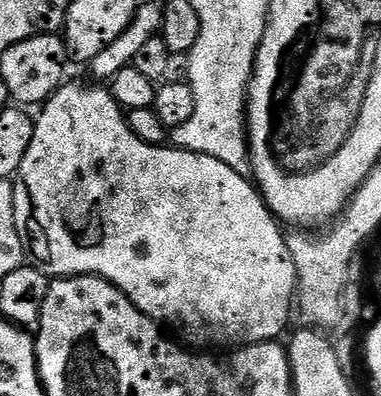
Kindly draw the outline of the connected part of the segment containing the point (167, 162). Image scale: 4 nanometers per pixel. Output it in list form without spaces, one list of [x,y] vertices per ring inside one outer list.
[[[65,82],[49,100],[44,101],[39,109],[40,117],[37,115],[34,120],[34,138],[30,138],[30,150],[26,150],[26,158],[22,158],[18,184],[23,195],[25,192],[32,203],[36,244],[40,247],[40,257],[34,260],[35,267],[49,278],[101,276],[104,280],[109,280],[114,287],[122,290],[122,294],[126,294],[126,298],[130,298],[130,302],[134,302],[134,306],[138,306],[138,310],[142,310],[157,324],[169,329],[172,327],[177,332],[175,335],[185,345],[196,350],[235,350],[246,344],[261,344],[280,338],[292,312],[294,316],[294,258],[288,249],[285,233],[280,233],[281,221],[272,215],[255,183],[249,177],[230,170],[226,162],[218,162],[218,158],[210,158],[201,152],[190,153],[175,146],[150,146],[142,142],[142,138],[138,138],[138,134],[130,130],[125,109],[121,108],[111,91],[107,87],[87,83]]]

